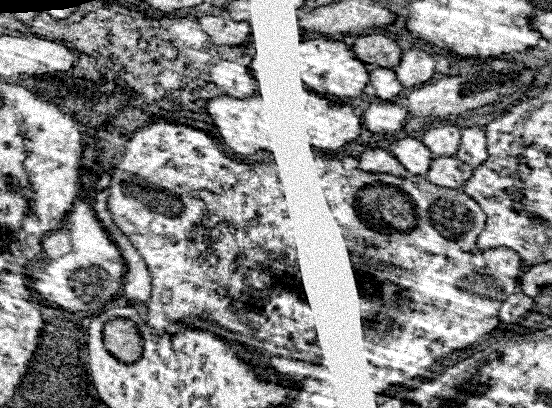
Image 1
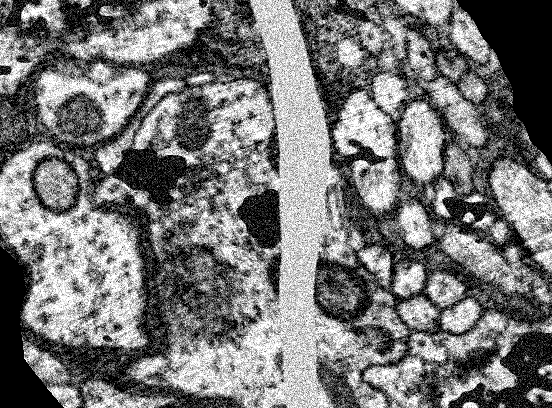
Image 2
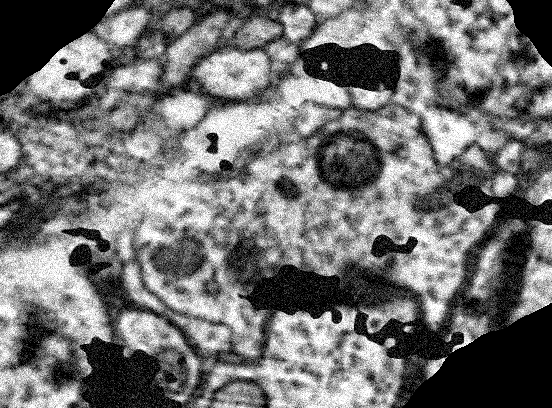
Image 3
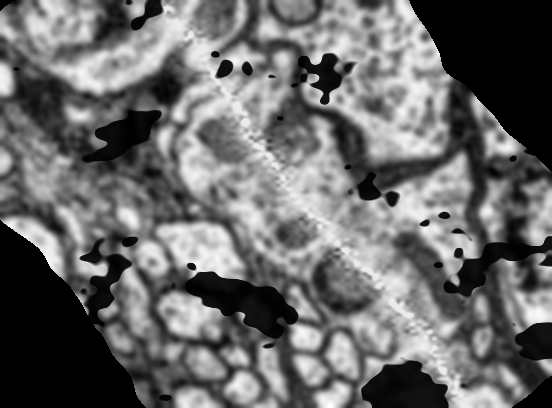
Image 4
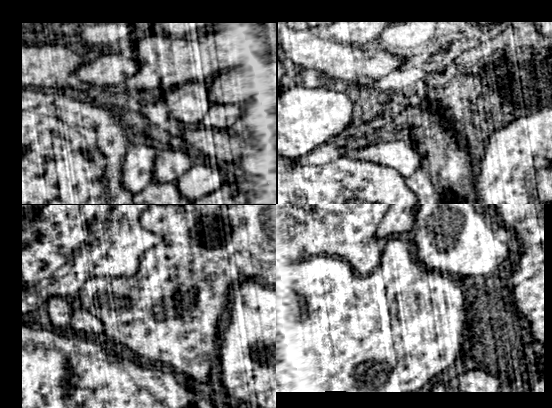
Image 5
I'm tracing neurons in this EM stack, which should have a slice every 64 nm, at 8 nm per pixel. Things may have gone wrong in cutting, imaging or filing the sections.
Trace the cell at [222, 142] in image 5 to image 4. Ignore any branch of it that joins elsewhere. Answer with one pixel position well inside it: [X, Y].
[267, 363]

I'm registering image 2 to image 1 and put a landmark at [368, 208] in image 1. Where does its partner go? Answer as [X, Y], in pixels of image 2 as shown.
[325, 278]

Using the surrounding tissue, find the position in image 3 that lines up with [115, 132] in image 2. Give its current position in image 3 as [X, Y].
[187, 337]

